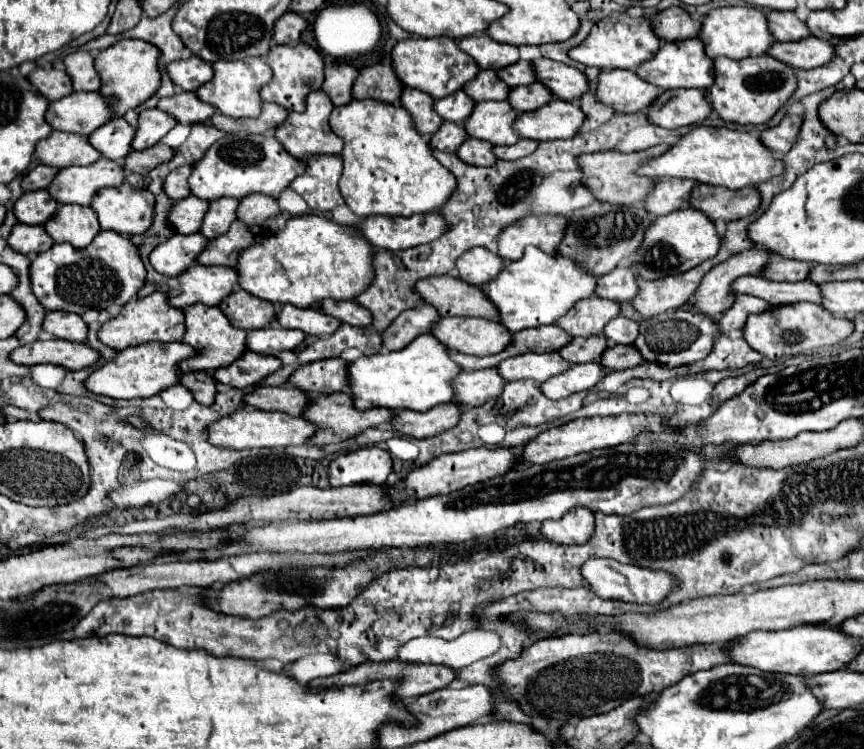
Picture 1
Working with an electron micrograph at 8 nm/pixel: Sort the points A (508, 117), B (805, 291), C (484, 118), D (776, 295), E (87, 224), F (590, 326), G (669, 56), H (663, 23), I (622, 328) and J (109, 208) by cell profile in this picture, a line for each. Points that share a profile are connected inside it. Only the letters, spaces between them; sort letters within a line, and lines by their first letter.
A C
B D
E
F
G
H
I
J

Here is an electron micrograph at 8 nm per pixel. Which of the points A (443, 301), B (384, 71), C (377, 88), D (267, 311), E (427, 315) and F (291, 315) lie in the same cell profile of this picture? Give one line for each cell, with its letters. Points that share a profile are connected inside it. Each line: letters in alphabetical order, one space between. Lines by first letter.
A
B C
D
E
F

